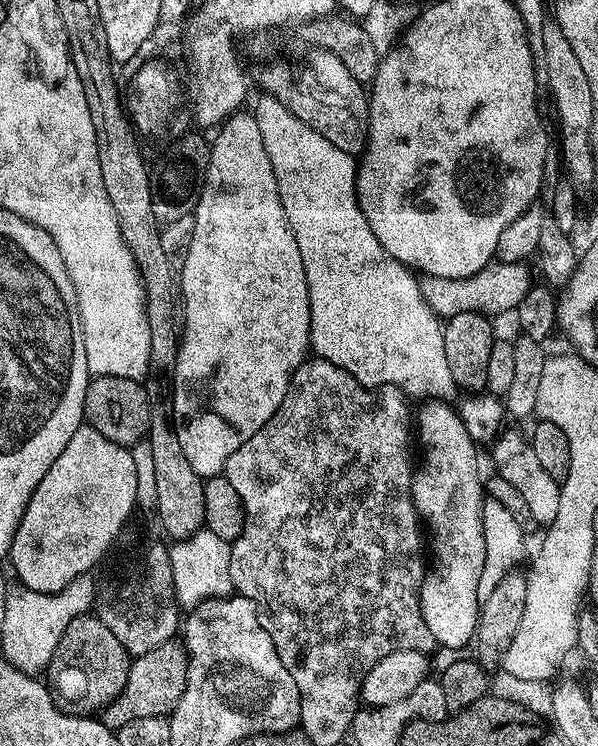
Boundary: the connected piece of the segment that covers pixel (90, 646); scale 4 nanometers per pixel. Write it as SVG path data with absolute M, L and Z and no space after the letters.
M85 614L74 618L74 622L66 626L62 638L58 638L58 646L54 646L54 658L46 669L46 680L56 705L63 712L69 712L72 716L92 716L107 708L110 701L116 700L118 694L122 694L122 686L126 686L129 663L128 651L110 631L110 626L106 626L106 622L102 622L99 615Z

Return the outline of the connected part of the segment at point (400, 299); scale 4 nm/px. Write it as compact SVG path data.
M267 94L259 97L254 115L258 122L258 130L262 130L262 142L266 145L266 158L270 158L270 166L274 170L274 182L278 182L278 194L282 198L282 210L286 210L286 222L290 222L290 230L294 230L294 242L298 242L298 250L302 253L302 270L306 270L306 286L310 298L310 348L319 359L334 362L342 370L346 370L355 380L368 388L380 388L384 384L395 384L406 390L409 397L424 396L420 398L452 398L457 395L458 389L454 378L450 374L450 366L446 362L446 346L444 345L444 329L441 317L432 313L430 306L422 298L420 284L411 268L408 268L398 258L386 254L386 246L378 242L374 230L370 230L370 222L366 222L366 214L362 214L360 203L356 197L356 169L358 160L355 155L346 150L338 150L334 142L326 142L318 130L306 126L302 118L298 118L278 102L278 98Z

